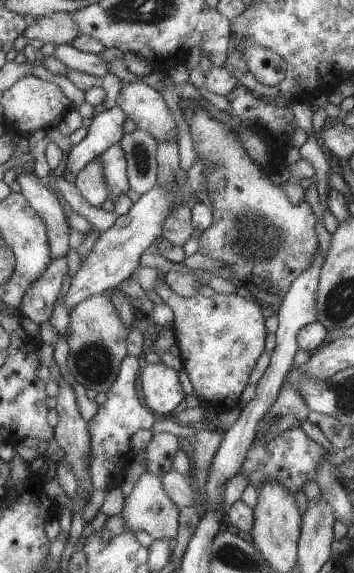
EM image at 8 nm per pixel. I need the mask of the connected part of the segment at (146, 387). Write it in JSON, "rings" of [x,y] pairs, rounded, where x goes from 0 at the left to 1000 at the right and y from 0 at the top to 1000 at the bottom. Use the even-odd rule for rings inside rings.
{"rings":[[[455,628],[446,634],[415,635],[398,646],[407,700],[429,719],[477,728],[494,716],[511,714],[525,689],[503,649]]]}

